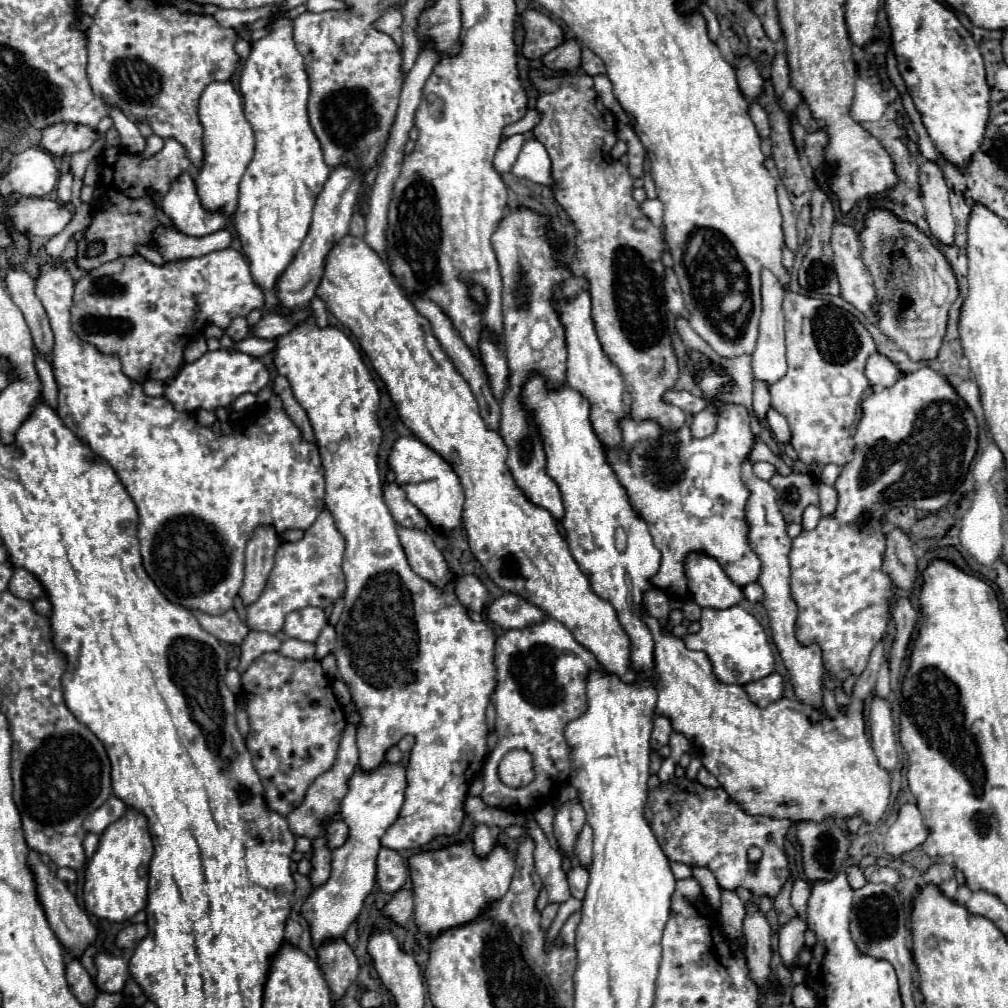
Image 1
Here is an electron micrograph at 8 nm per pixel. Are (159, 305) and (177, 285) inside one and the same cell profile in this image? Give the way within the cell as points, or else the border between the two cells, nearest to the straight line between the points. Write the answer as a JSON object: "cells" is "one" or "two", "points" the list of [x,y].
{"cells":"one","points":[[169,294]]}

